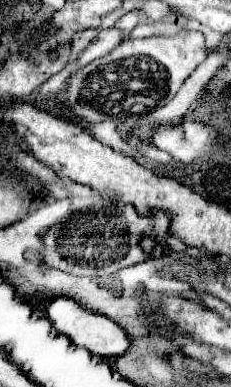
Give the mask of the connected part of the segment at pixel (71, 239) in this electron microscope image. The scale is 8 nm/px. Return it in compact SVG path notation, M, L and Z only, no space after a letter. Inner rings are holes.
M110 203L108 207L102 207L100 211L80 211L78 215L72 215L68 223L60 225L58 229L52 227L44 233L42 237L42 247L44 251L40 253L40 259L48 265L58 265L58 257L62 259L72 259L72 261L86 261L100 265L102 261L116 261L126 257L126 265L136 265L154 257L160 257L164 253L170 253L172 247L168 243L170 237L170 215L160 209L150 209L148 215L140 215L136 207L132 205L114 205ZM144 237L152 237L156 241L154 249L146 253L140 247L140 241Z

